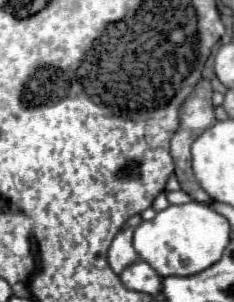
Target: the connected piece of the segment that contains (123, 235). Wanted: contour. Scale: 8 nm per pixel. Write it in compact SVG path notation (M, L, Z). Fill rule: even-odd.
M132 216L126 226L116 234L116 238L112 240L112 246L108 250L108 262L110 262L110 268L116 272L116 274L122 274L124 268L128 268L130 264L134 264L138 260L138 254L132 246L132 234L134 234L134 228L142 222L140 216Z

